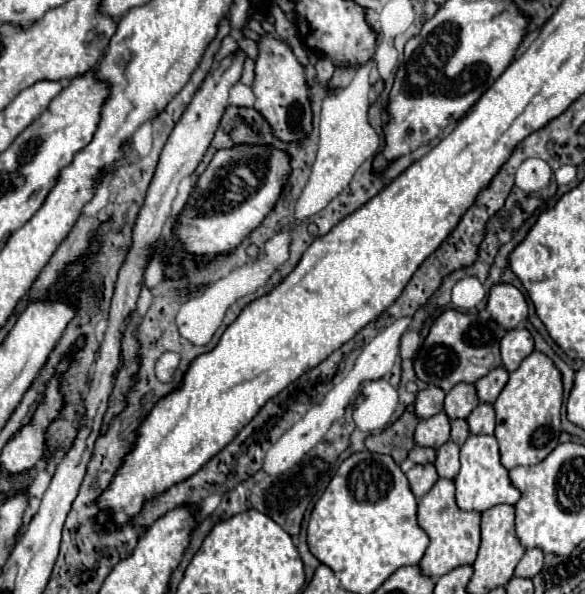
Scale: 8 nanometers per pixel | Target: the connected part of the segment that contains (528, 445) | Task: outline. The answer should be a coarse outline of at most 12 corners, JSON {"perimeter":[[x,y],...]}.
{"perimeter":[[535,350],[493,404],[501,464],[559,444],[563,376]]}

